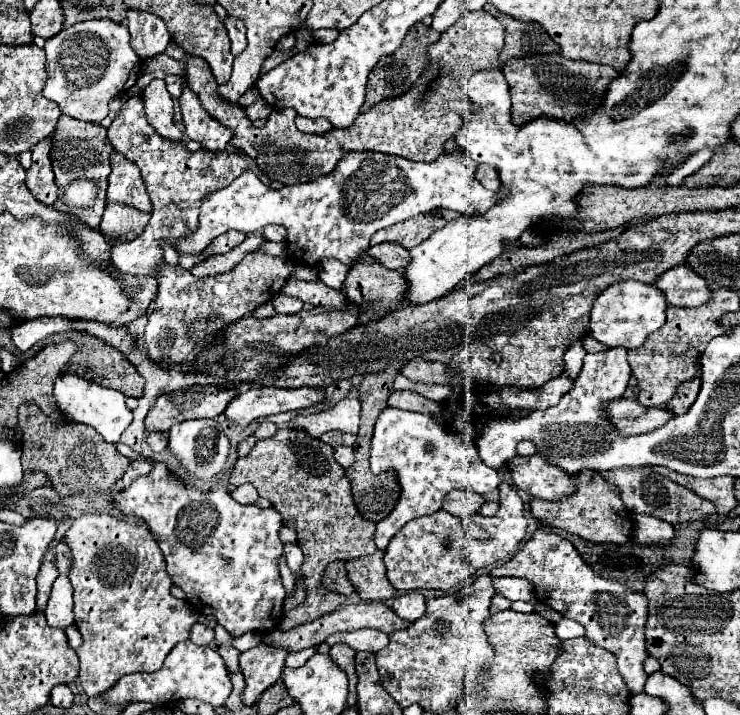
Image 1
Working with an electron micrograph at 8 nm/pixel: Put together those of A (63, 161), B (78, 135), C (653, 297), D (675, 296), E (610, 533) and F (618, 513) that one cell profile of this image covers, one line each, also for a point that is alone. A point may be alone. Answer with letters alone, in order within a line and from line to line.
A B
C
D
E F

